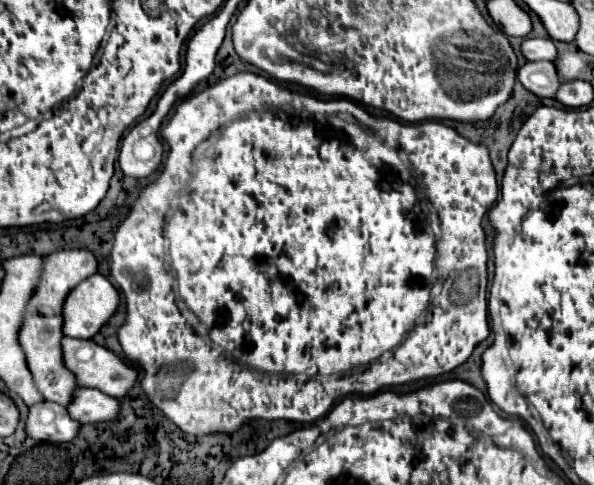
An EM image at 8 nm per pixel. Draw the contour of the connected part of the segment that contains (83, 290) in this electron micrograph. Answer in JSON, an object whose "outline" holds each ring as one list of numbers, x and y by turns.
{"outline":[[95,274,95,276,85,278,67,294,67,298,61,306,63,334,69,338,83,338,83,340,93,338,101,330,101,326,113,316,117,306,119,306,119,294,105,276]]}

